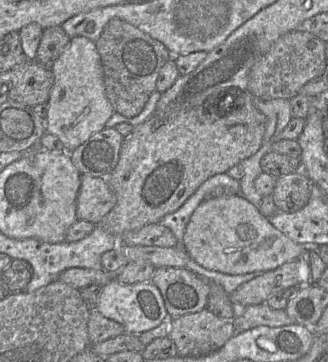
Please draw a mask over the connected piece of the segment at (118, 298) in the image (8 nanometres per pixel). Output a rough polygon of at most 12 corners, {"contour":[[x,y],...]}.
{"contour":[[113,277],[97,310],[136,335],[169,320],[151,280]]}

